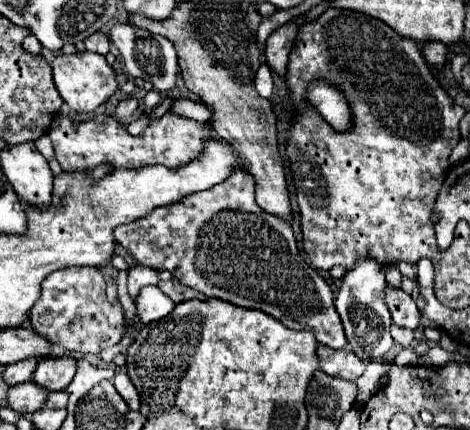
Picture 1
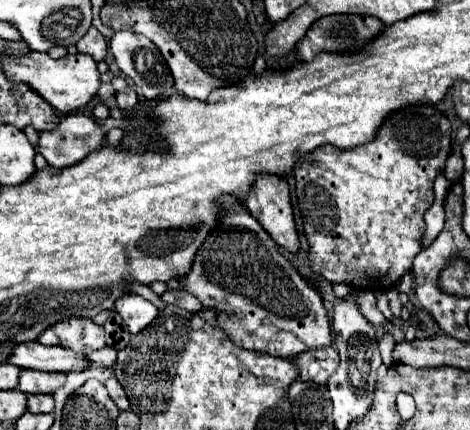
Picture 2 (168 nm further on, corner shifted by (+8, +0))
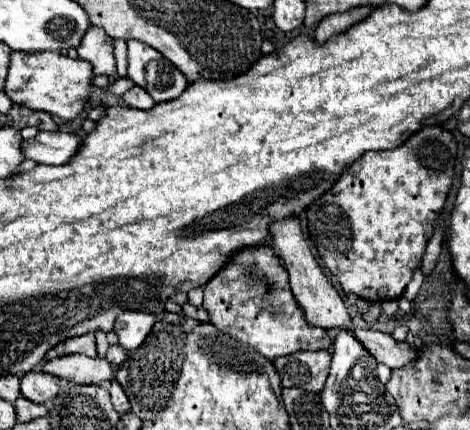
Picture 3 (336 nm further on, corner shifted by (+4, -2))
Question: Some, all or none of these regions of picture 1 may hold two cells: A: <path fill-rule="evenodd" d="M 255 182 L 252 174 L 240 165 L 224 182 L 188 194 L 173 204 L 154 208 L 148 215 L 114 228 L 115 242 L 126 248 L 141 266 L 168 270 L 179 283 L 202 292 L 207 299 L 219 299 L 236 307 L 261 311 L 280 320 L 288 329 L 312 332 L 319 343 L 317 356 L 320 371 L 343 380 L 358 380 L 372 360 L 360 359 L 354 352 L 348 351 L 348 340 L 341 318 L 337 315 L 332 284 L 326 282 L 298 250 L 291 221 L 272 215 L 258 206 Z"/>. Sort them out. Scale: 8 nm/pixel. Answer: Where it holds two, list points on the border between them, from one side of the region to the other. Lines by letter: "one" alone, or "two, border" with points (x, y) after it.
A: two, border (319, 345), (323, 344), (333, 348), (346, 349)

